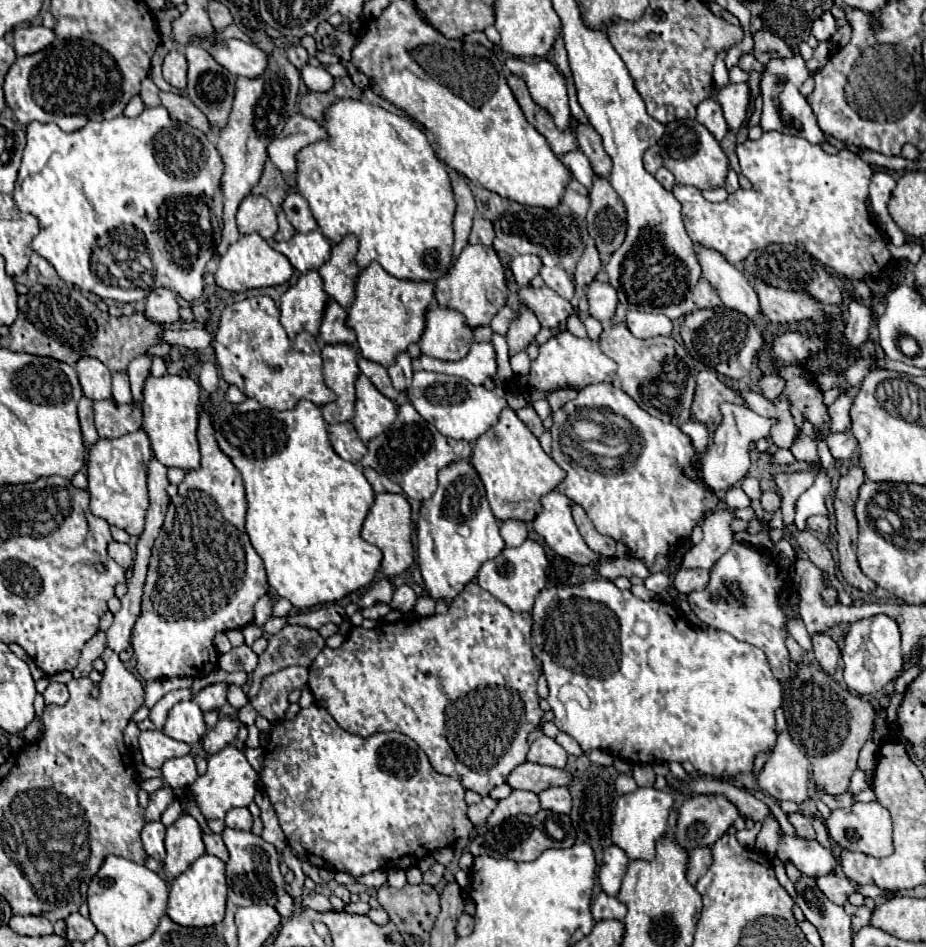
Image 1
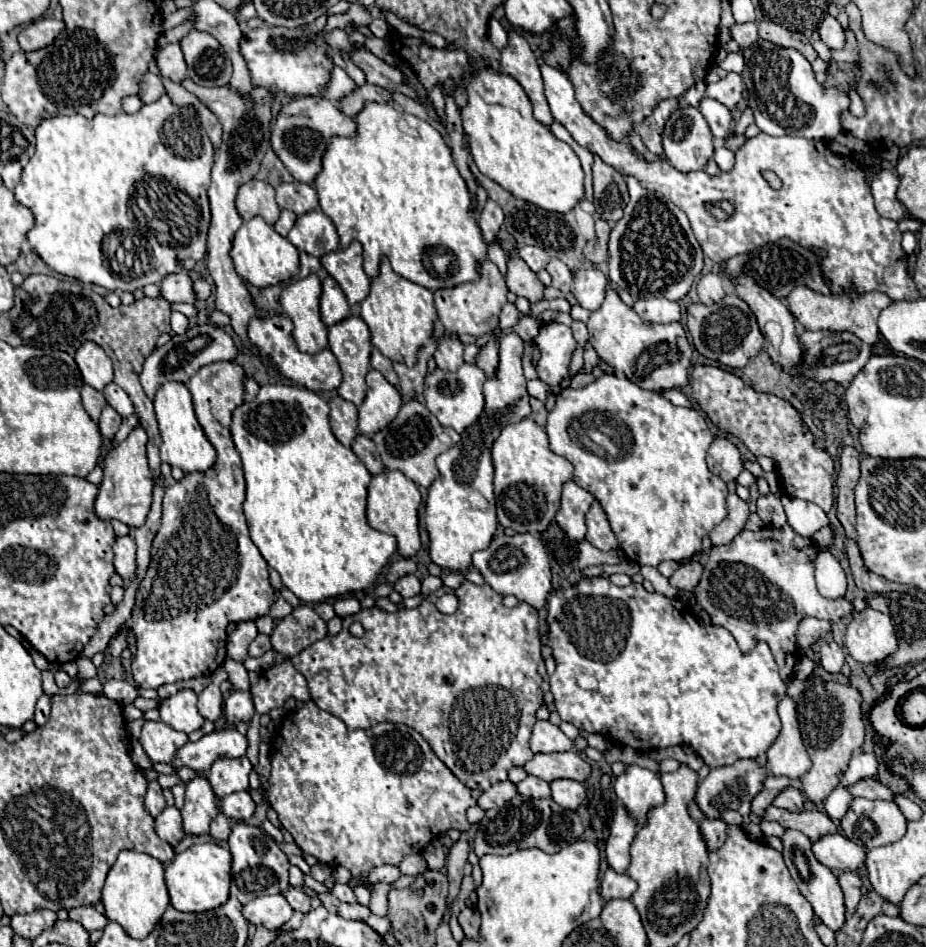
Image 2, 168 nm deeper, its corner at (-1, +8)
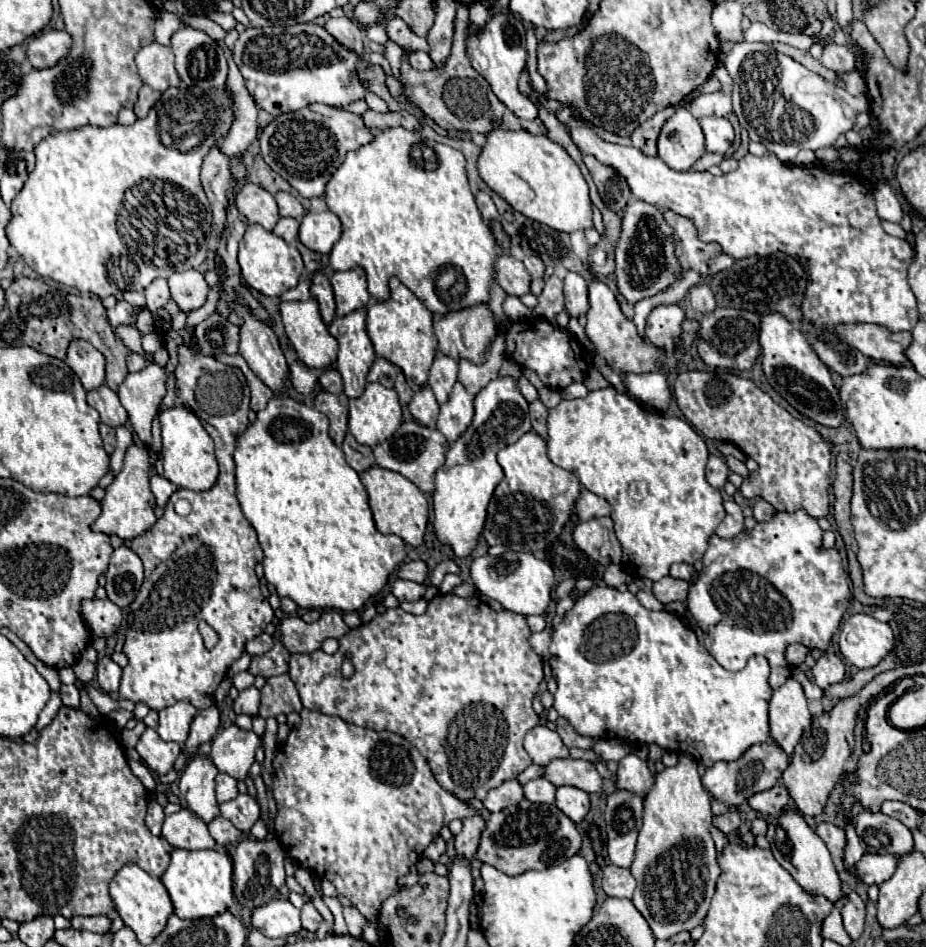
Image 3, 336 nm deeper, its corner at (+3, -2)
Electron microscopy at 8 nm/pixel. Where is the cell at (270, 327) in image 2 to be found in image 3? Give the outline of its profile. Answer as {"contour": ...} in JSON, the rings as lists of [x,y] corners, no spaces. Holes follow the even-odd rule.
{"contour":[[[327,369],[327,371],[323,371],[323,373],[319,375],[319,385],[321,385],[325,391],[333,393],[333,395],[341,395],[341,391],[343,391],[341,375],[339,375],[335,369]]]}

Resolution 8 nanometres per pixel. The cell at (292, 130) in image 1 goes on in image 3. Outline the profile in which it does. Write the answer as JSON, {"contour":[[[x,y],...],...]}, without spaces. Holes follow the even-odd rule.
{"contour":[[[313,103],[305,109],[275,117],[263,129],[259,143],[265,163],[303,197],[311,199],[325,193],[325,185],[335,173],[335,169],[343,163],[345,153],[351,149],[359,149],[371,139],[373,135],[363,125],[359,115],[353,115],[345,109]]]}

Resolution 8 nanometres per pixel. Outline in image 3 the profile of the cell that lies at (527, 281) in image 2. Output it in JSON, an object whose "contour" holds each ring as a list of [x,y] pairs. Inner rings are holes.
{"contour":[[[501,255],[497,259],[499,267],[499,285],[503,287],[503,291],[507,295],[515,295],[515,297],[523,297],[525,293],[529,293],[529,285],[531,285],[531,277],[525,271],[525,265],[521,261],[517,261],[511,255]]]}

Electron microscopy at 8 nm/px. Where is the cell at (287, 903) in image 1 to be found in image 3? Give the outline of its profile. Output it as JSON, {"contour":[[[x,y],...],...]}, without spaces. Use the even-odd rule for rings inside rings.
{"contour":[[[305,903],[301,907],[301,923],[303,923],[303,929],[307,931],[317,931],[319,923],[323,921],[323,917],[319,915],[319,911],[313,907],[313,903]]]}

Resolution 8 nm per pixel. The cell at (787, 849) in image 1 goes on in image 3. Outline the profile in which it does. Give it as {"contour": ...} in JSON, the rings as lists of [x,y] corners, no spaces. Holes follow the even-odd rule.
{"contour":[[[865,853],[861,861],[855,863],[853,875],[865,885],[879,885],[887,881],[897,865],[897,855],[871,855]]]}

